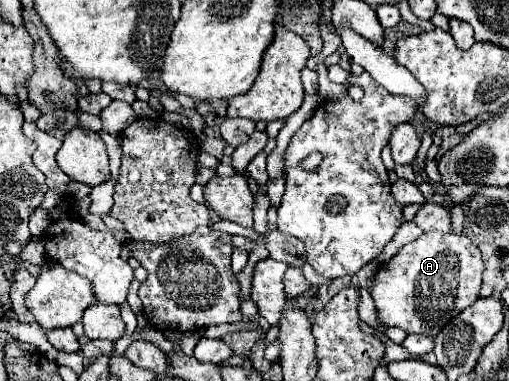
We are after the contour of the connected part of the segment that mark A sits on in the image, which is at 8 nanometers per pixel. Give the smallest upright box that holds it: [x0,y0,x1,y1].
[370,232,484,336]

